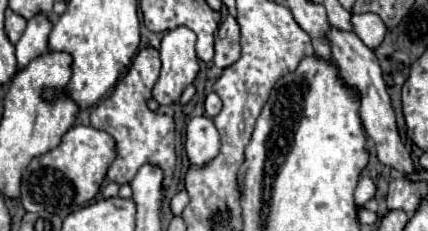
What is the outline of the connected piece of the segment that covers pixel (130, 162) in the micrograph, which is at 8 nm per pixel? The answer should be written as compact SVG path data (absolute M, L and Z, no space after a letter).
M144 47L136 53L128 73L114 87L110 99L98 103L90 113L90 123L94 129L106 131L116 141L116 159L108 169L108 181L124 185L134 179L138 169L146 163L156 165L164 171L162 189L166 191L174 181L176 169L176 149L174 149L174 119L170 115L156 115L148 109L148 99L152 99L152 87L158 81L158 49Z

